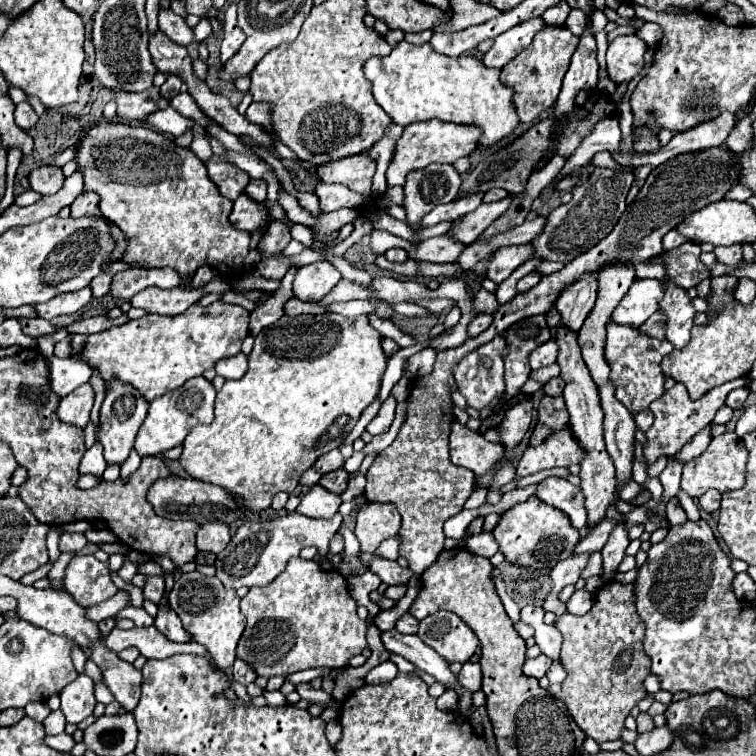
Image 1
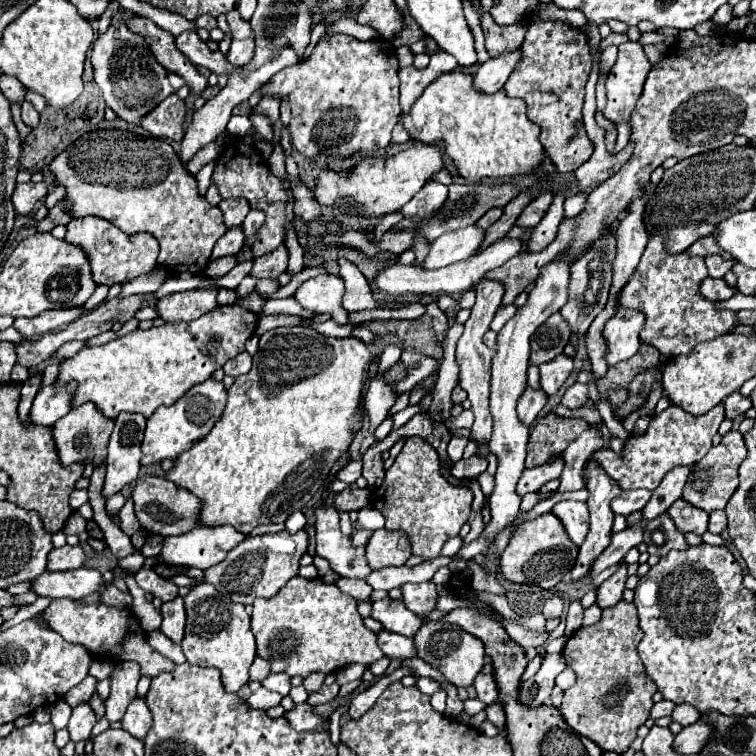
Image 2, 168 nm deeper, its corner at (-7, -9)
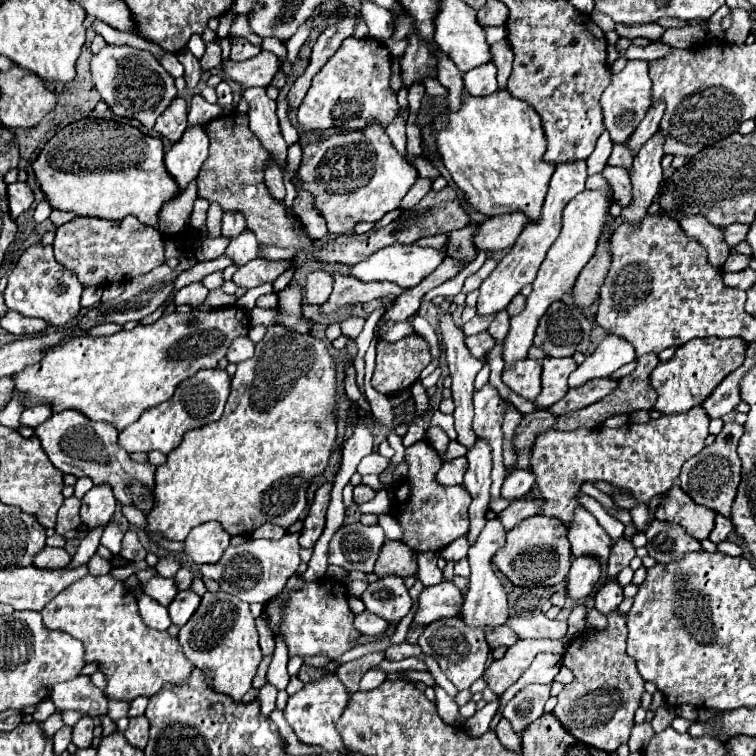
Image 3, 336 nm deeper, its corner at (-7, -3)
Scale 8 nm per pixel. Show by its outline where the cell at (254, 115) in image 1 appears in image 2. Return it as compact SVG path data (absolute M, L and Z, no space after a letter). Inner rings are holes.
M264 96L258 106L254 108L254 114L266 114L268 120L272 120L272 124L276 124L280 120L280 100Z

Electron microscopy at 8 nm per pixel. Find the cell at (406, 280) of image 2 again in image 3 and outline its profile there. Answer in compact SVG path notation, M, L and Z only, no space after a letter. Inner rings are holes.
M338 272L338 274L334 274L334 290L332 290L328 302L324 302L320 306L320 314L332 314L340 306L350 306L350 304L358 304L358 302L372 302L380 296L396 298L402 292L404 290L392 282L366 282L364 284L352 276Z

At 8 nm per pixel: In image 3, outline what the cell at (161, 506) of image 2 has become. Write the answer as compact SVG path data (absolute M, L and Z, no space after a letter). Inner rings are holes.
M64 410L52 414L44 424L34 430L50 462L64 474L76 478L88 476L94 484L108 484L118 502L136 506L144 514L154 506L154 472L152 464L136 464L130 460L128 452L118 446L118 430L112 424L86 420L80 412Z

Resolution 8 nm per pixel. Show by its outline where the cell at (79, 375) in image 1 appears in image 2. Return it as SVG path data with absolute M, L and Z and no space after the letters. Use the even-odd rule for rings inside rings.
M52 382L50 386L44 386L36 394L30 418L34 424L54 426L54 422L66 416L70 410L72 410L72 386L56 386L56 382Z

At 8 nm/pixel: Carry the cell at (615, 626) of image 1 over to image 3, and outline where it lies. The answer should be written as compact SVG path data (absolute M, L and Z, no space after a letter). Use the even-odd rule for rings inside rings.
M618 612L608 614L608 628L598 632L594 640L586 636L574 638L564 654L564 666L576 674L576 680L558 694L554 714L562 728L588 746L616 752L630 738L634 712L644 694L644 678L638 674L636 662L626 654L626 616Z

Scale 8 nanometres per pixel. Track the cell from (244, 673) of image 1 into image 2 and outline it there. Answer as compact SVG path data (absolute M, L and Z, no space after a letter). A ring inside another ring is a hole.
M256 658L250 666L250 680L256 680L256 682L262 682L266 676L270 674L270 664L262 658Z

